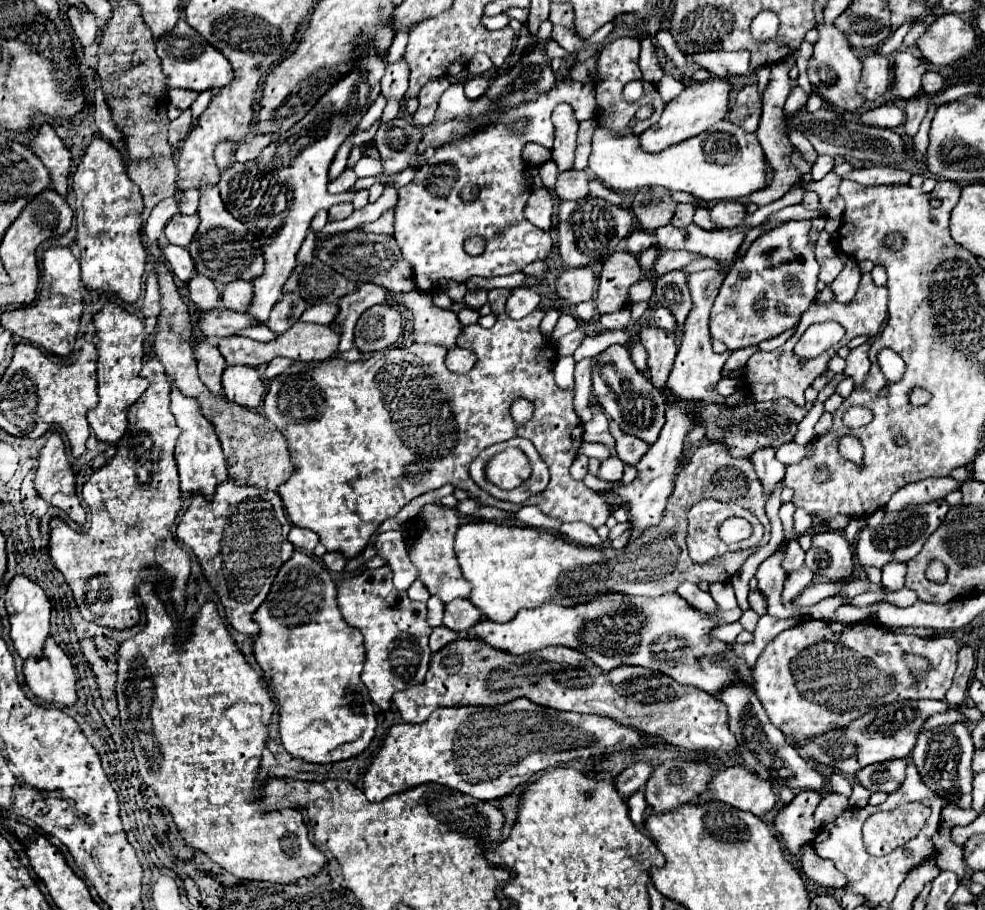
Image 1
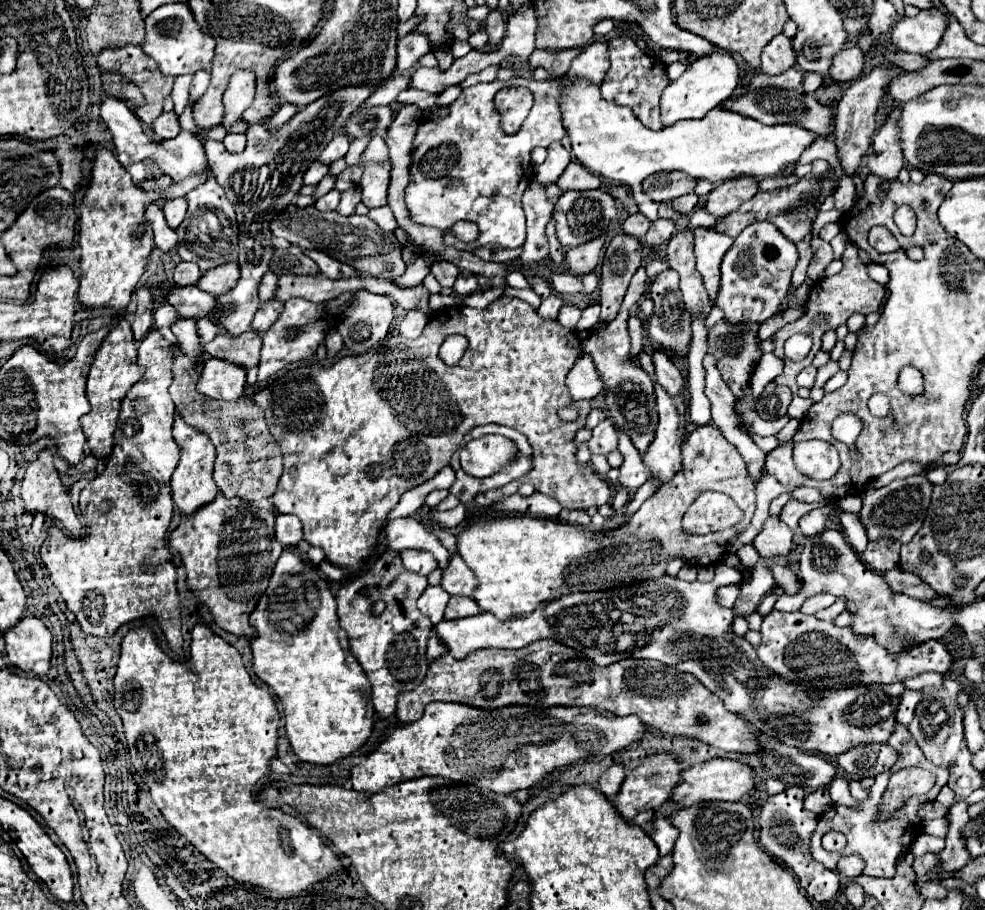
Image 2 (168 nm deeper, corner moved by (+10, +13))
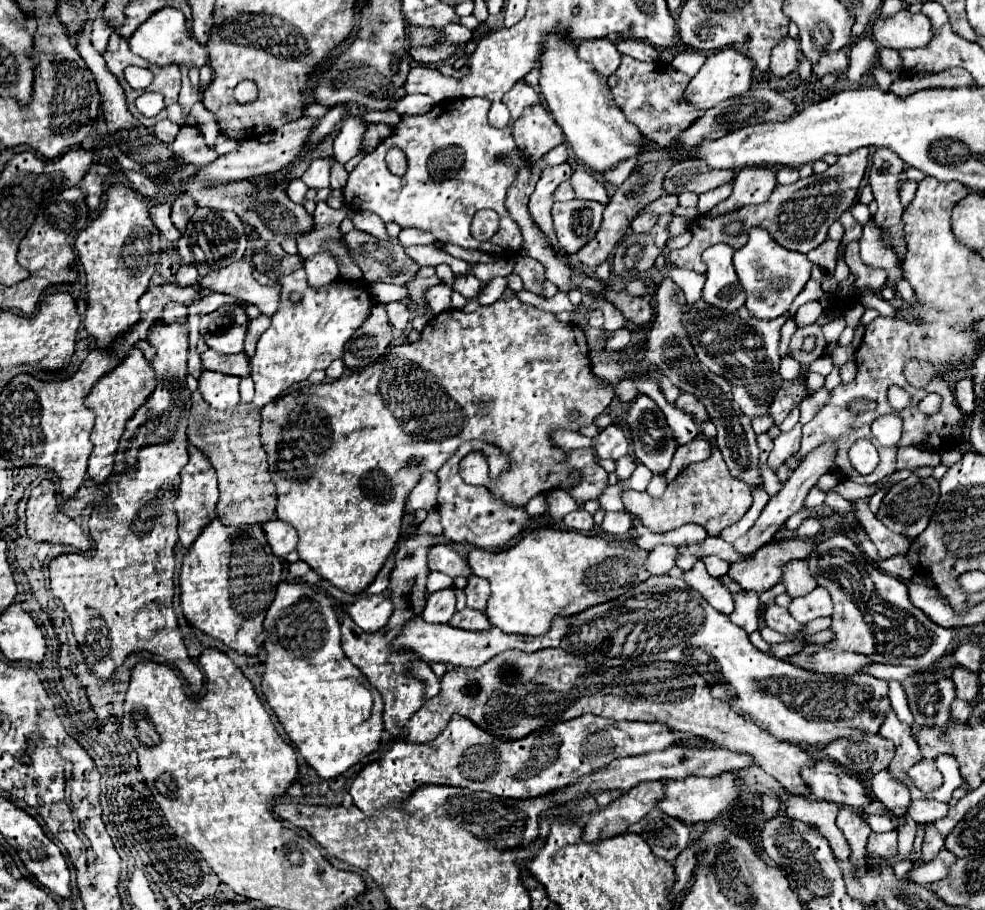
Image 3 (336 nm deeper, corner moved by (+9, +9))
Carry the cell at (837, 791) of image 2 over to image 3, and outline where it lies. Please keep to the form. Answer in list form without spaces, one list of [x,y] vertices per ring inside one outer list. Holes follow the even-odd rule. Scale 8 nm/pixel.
[[[888,812],[884,816],[868,816],[868,814],[862,814],[862,818],[868,822],[868,826],[874,830],[874,832],[886,832],[886,830],[894,830],[896,824],[898,824],[898,818]]]

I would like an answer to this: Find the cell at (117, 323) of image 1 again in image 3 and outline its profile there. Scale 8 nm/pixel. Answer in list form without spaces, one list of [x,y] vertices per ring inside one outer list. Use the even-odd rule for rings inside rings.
[[[134,348],[126,360],[122,360],[112,372],[108,372],[106,376],[102,376],[96,382],[96,386],[84,400],[86,408],[96,414],[96,424],[94,424],[94,430],[90,436],[94,450],[88,458],[88,478],[94,480],[96,484],[106,482],[106,478],[110,476],[112,464],[114,464],[114,454],[118,450],[122,432],[126,430],[126,422],[130,420],[130,416],[134,416],[136,408],[142,406],[150,398],[150,392],[154,392],[154,388],[156,388],[156,378],[154,378],[156,374],[154,374],[154,368],[148,364],[150,362],[142,356],[142,352]]]

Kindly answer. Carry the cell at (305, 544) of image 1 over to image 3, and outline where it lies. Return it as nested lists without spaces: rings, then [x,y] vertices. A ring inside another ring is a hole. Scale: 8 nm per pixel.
[[[270,520],[262,526],[266,540],[278,558],[286,558],[298,544],[298,532],[290,524],[284,524],[282,520]]]

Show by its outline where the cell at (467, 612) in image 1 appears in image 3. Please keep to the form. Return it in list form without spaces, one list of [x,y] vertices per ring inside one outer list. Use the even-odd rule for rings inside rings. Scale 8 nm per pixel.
[[[464,608],[462,612],[456,612],[452,616],[450,624],[454,628],[462,628],[462,630],[470,630],[470,632],[482,632],[482,630],[488,630],[492,626],[484,612],[470,610],[470,608]]]

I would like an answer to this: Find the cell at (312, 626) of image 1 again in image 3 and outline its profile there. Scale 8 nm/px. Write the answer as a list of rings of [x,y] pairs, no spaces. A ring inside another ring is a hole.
[[[284,582],[278,586],[276,598],[264,620],[264,628],[270,636],[264,642],[268,658],[262,692],[266,694],[270,708],[278,716],[280,724],[284,726],[284,732],[298,748],[302,758],[318,772],[318,776],[338,778],[358,760],[378,748],[384,732],[384,722],[382,714],[374,716],[372,692],[358,682],[366,678],[360,674],[360,670],[354,668],[354,664],[346,658],[340,646],[340,622],[332,608],[332,598],[322,592],[316,592],[306,584]]]

